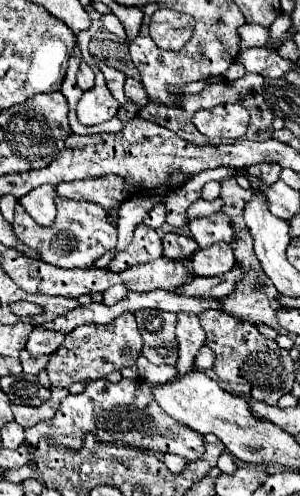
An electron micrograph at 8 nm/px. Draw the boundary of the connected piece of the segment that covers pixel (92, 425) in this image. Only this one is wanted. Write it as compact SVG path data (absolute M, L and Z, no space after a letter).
M140 378L120 380L118 384L112 384L108 380L86 382L86 390L82 394L68 394L68 398L64 398L58 414L52 420L38 422L24 434L26 444L30 446L36 446L40 436L48 436L56 444L64 444L66 448L78 450L84 440L84 434L88 432L92 432L100 442L128 444L154 452L172 452L182 456L184 460L194 460L204 454L204 438L188 426L170 418L152 398L150 384Z

